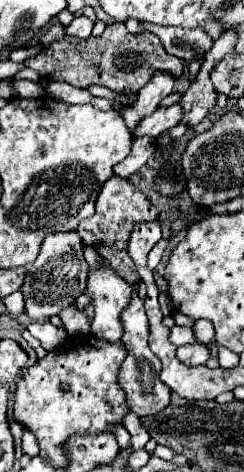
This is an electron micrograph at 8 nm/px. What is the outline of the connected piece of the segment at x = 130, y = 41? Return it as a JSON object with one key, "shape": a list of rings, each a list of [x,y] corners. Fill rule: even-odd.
{"shape":[[[111,23],[101,37],[63,37],[61,41],[41,49],[35,57],[25,59],[25,67],[35,69],[45,81],[65,81],[81,89],[103,85],[117,93],[123,89],[141,89],[155,71],[171,71],[175,77],[183,73],[183,63],[163,49],[163,43],[155,33],[129,33],[125,23]]]}

